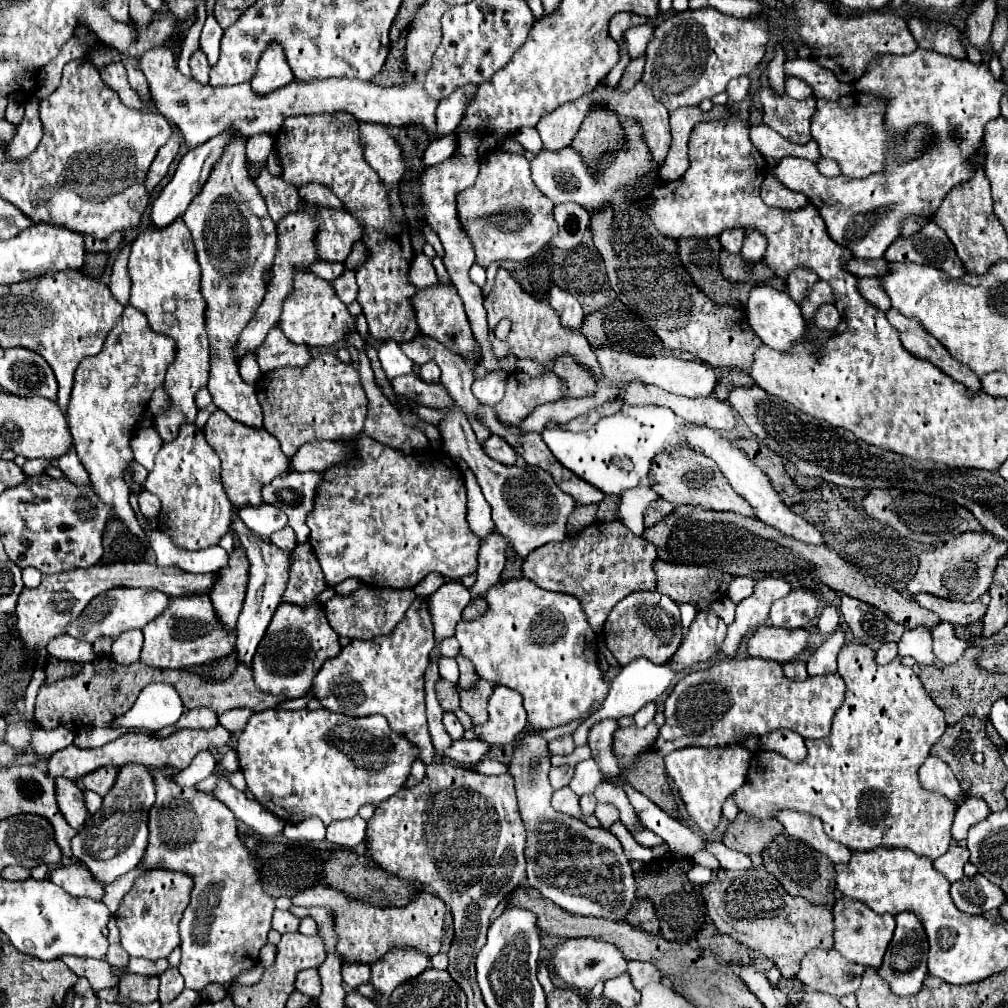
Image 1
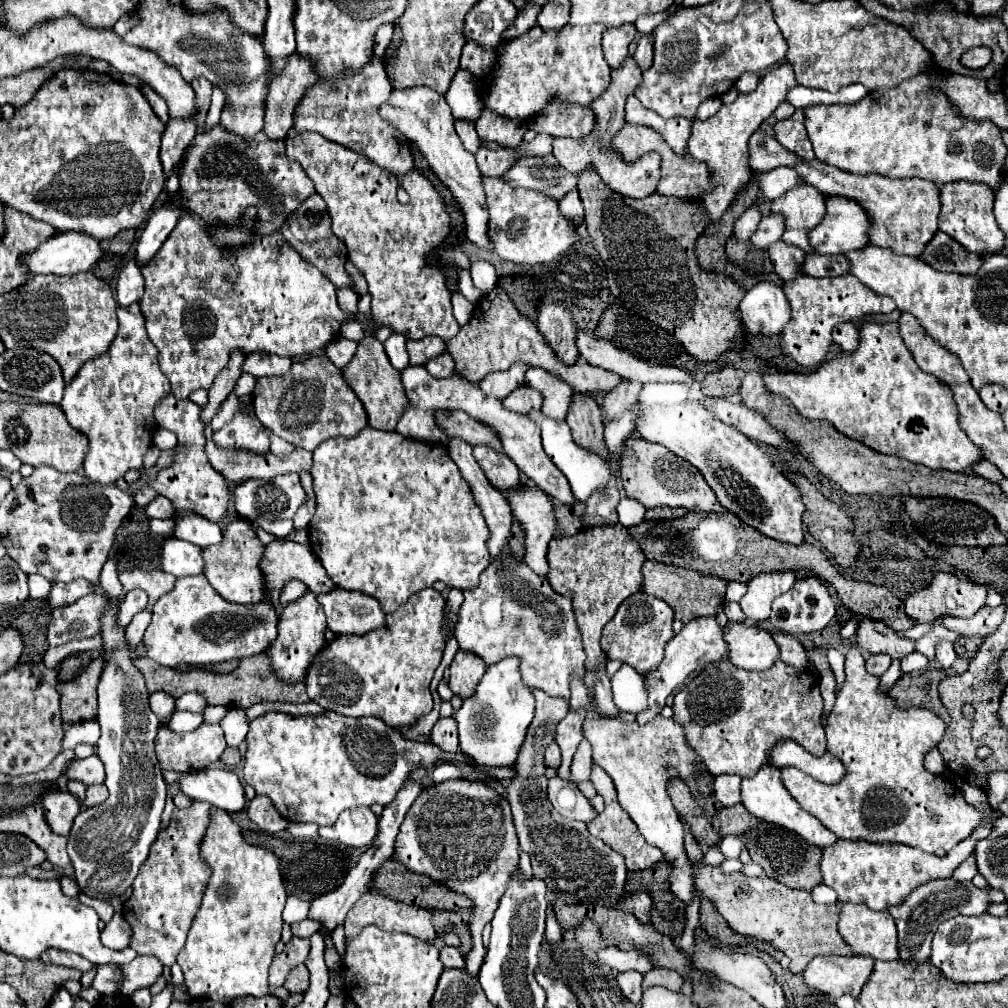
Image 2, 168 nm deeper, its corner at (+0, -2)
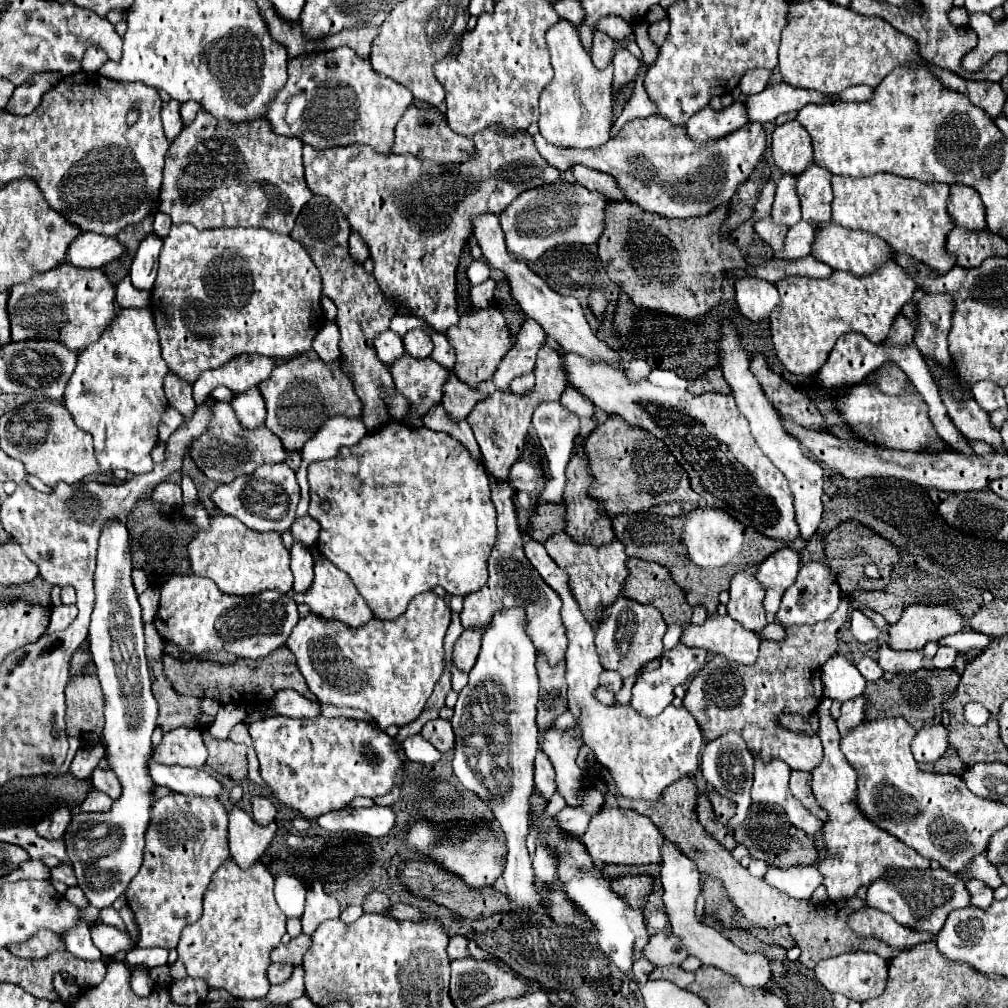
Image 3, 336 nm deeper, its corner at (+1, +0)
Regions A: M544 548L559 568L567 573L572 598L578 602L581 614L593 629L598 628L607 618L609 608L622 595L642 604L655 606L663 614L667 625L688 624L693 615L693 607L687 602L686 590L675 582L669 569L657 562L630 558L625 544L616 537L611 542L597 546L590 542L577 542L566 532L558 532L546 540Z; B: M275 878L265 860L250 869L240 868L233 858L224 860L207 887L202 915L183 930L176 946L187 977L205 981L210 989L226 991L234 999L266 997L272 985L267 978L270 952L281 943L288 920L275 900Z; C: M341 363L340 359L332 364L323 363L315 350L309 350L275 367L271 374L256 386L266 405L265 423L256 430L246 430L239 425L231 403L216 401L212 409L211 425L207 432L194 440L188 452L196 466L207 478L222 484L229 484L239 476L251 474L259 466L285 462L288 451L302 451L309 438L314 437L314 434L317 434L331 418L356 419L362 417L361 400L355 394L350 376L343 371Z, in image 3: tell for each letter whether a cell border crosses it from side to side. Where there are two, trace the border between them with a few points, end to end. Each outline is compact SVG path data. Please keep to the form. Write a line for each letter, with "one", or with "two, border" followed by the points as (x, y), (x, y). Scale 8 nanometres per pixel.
A: two, border (630, 558), (626, 563), (629, 573), (622, 587), (623, 594)
B: one
C: two, border (263, 425), (280, 440), (282, 446), (287, 451)

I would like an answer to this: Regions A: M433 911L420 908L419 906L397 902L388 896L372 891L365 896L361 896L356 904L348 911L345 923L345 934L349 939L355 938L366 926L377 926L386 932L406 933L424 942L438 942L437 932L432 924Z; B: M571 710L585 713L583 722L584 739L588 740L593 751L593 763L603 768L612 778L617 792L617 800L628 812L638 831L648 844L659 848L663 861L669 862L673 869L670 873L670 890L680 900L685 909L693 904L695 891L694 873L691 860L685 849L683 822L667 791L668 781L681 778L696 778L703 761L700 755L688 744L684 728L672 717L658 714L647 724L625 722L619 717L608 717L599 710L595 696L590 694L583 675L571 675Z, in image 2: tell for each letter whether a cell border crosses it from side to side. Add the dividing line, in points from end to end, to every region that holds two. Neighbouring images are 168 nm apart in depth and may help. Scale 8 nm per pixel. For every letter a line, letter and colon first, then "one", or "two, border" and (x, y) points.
A: one
B: one

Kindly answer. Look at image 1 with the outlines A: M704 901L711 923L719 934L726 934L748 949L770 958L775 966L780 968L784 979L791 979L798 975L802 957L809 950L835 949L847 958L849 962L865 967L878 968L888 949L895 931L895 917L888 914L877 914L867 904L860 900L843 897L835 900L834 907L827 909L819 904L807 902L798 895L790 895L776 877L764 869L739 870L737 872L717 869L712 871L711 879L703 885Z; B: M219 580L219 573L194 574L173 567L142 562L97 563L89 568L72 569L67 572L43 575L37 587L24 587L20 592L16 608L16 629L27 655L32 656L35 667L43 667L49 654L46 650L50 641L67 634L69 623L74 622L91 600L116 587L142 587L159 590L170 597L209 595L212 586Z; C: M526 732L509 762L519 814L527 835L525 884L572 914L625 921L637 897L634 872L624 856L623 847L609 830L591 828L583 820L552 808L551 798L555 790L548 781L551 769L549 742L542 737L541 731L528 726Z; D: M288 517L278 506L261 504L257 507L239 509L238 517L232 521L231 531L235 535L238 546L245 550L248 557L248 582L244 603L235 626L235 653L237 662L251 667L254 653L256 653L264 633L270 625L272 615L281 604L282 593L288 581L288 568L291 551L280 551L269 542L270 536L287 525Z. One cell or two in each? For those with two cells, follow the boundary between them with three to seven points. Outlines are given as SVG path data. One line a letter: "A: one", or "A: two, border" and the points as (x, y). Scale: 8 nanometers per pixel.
A: two, border (831, 909), (833, 929), (833, 948)
B: one
C: one
D: two, border (238, 516), (257, 537), (268, 541)

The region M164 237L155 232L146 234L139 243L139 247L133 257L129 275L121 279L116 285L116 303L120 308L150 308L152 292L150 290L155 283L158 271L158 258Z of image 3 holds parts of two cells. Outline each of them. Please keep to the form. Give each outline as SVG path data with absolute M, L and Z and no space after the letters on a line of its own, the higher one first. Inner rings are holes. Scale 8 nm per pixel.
M155 232L146 234L133 257L129 275L135 288L151 290L158 271L158 258L164 237Z
M125 276L115 287L116 303L120 308L150 308L152 292L135 288L130 276Z

